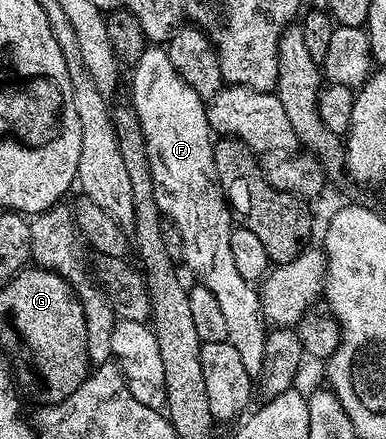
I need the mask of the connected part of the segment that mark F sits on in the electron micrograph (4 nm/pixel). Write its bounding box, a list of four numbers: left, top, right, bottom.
[130,47,268,379]

